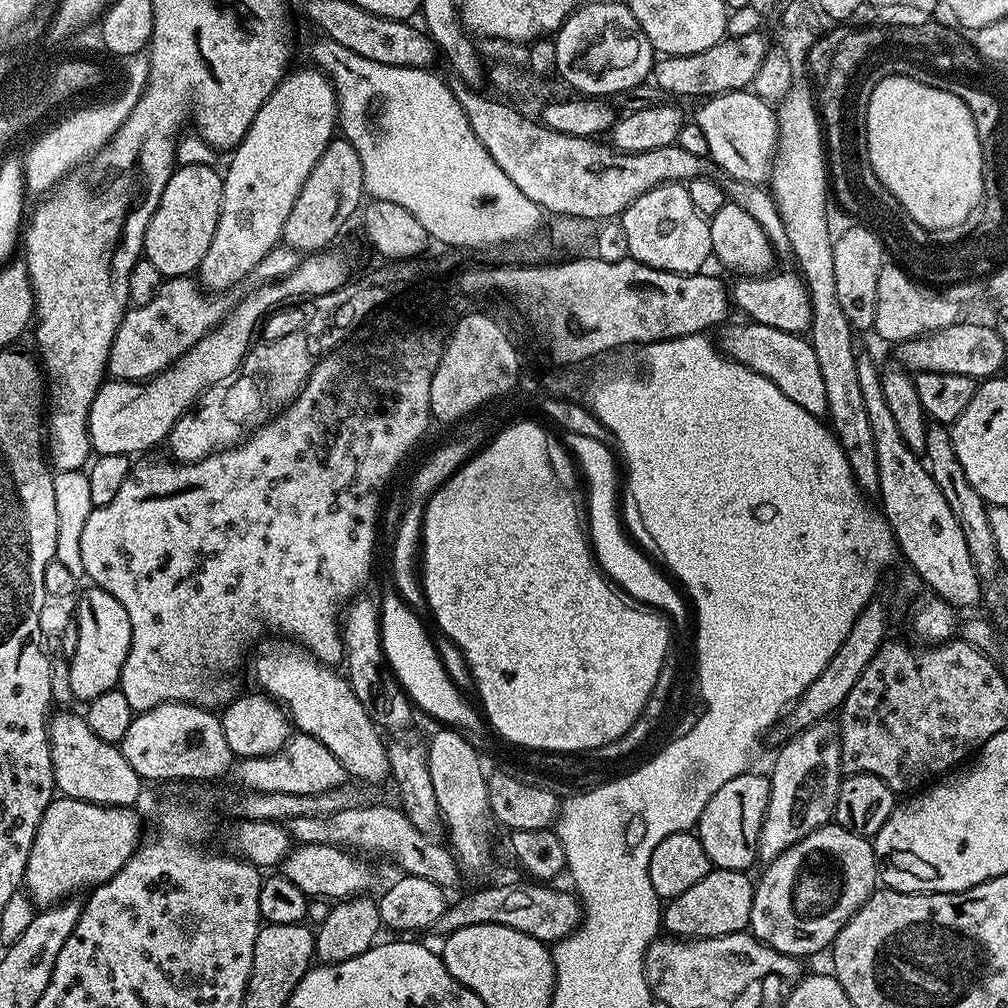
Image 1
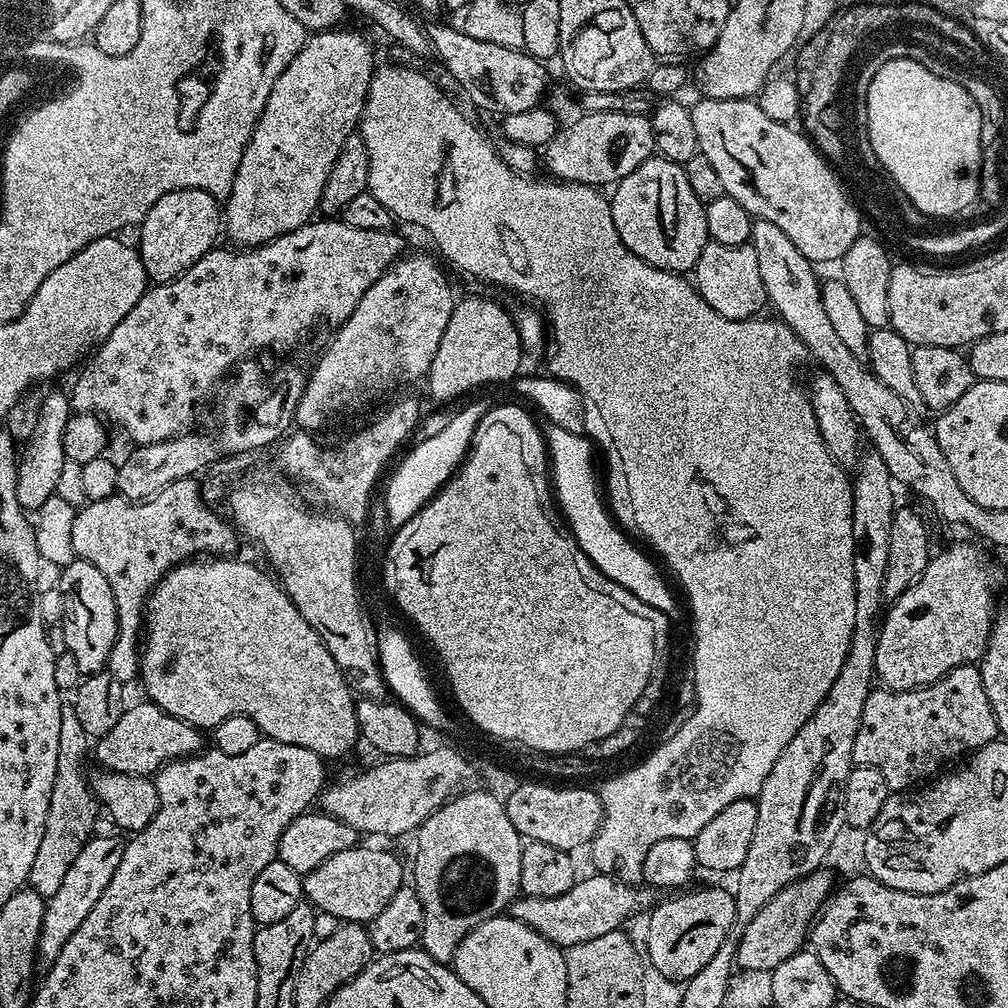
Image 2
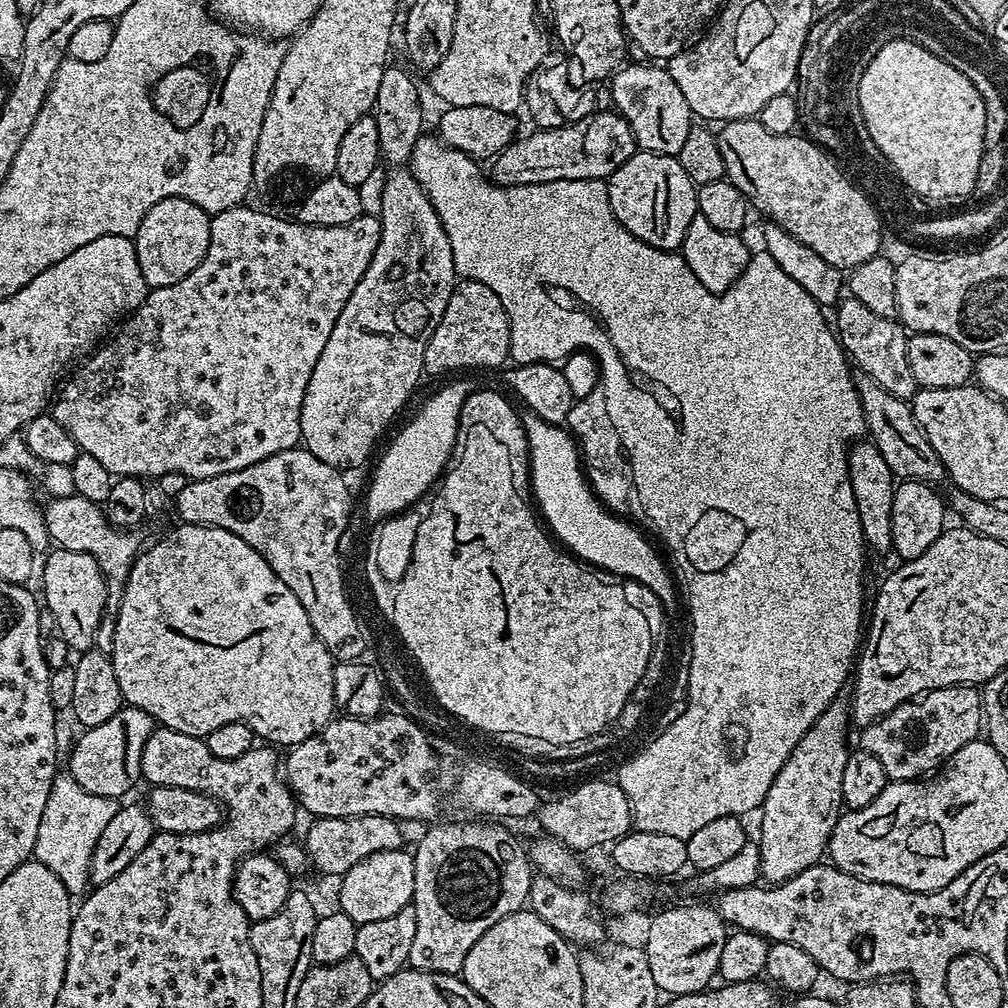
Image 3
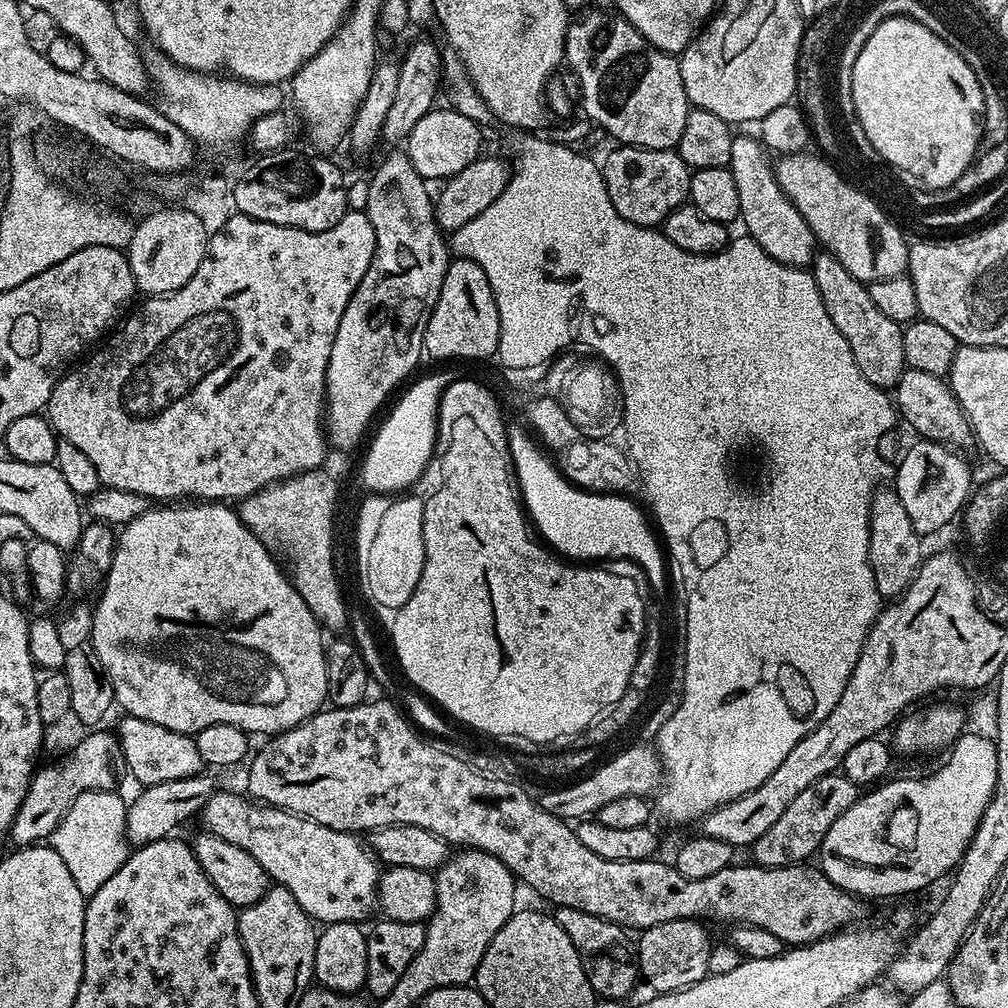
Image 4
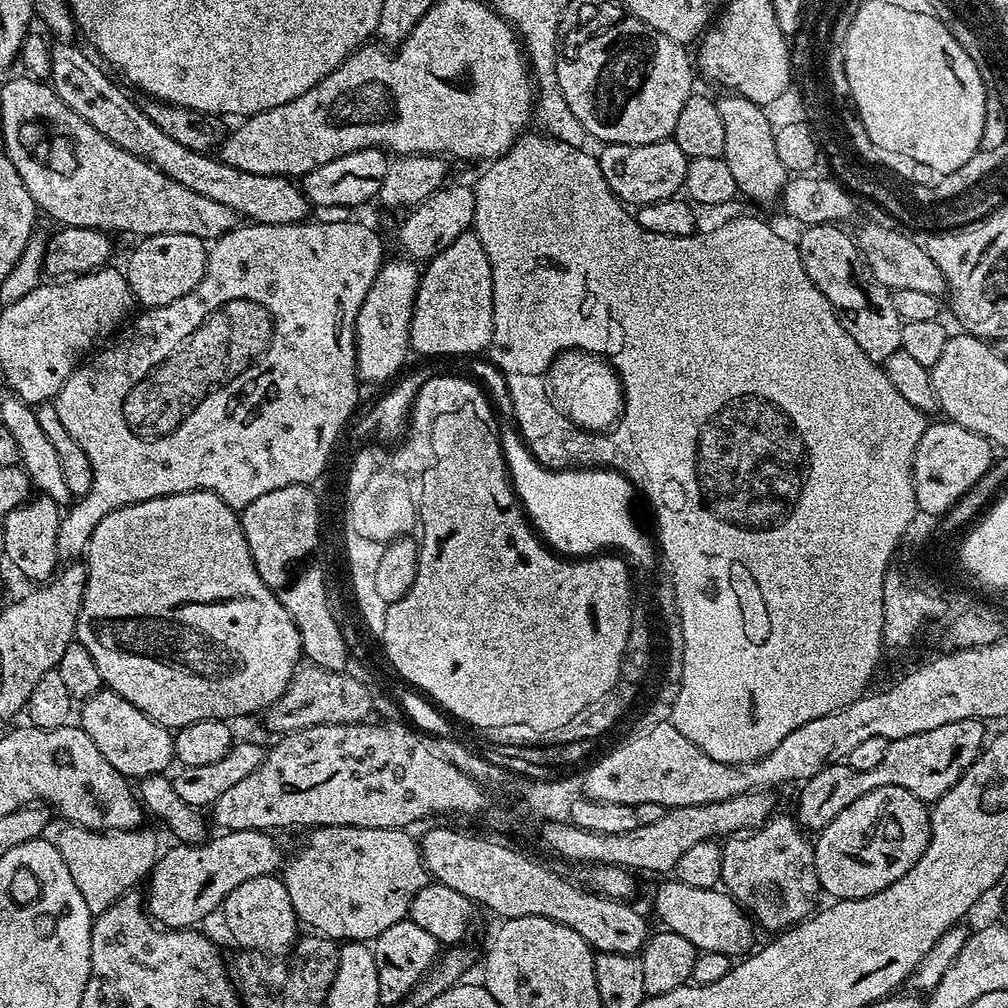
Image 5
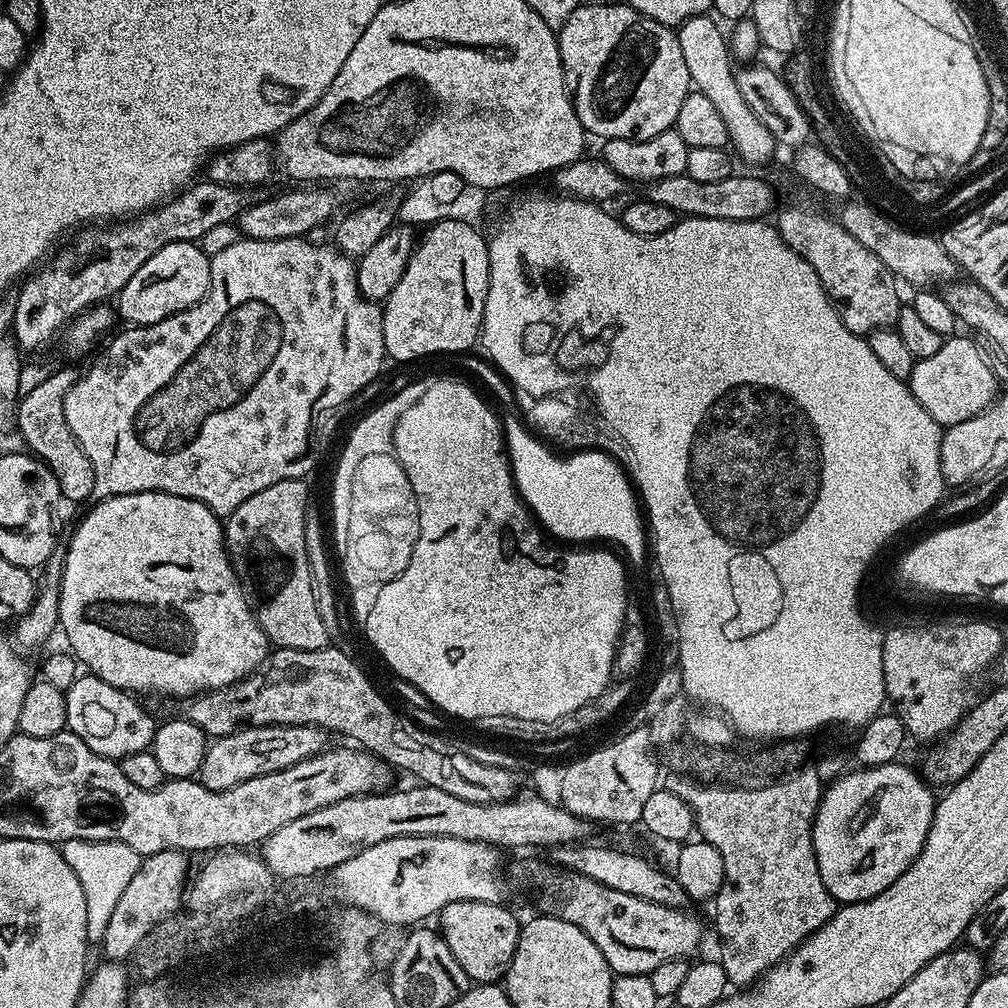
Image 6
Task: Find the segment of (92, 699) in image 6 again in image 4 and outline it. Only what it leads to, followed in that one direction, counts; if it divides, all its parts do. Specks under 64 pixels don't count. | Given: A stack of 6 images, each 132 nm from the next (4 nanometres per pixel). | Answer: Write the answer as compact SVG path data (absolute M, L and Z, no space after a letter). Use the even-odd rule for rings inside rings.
M125 715L118 727L120 745L124 755L127 775L137 780L137 785L161 784L178 778L190 778L201 775L206 765L202 754L198 754L195 739L187 732L166 730L158 722L146 722L146 718Z

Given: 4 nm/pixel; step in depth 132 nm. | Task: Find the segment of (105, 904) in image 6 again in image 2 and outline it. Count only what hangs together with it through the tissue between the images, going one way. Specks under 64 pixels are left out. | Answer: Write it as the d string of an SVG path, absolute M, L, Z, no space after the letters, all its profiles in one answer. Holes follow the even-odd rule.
M61 703L62 727L58 730L58 770L54 778L54 790L50 794L50 810L46 814L46 826L42 834L42 843L38 846L38 855L34 866L30 866L27 887L45 898L58 894L70 862L78 858L82 846L93 835L96 824L98 801L92 793L92 785L84 780L84 755L89 755L90 738L78 722L75 703Z

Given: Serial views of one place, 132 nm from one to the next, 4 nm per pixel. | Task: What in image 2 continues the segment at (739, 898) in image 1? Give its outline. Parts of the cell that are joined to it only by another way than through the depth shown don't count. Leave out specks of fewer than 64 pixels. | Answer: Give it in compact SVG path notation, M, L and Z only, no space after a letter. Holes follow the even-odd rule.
M700 888L697 890L697 892L688 892L688 893L687 892L688 891L685 891L683 894L669 895L669 896L672 896L669 898L669 900L664 900L661 902L661 904L659 901L659 903L657 903L655 907L653 907L651 911L647 913L647 916L646 916L646 919L648 919L648 954L646 950L647 963L649 965L657 967L658 970L660 970L662 974L666 976L666 978L672 979L677 982L687 982L689 979L691 979L692 976L698 974L698 972L702 970L702 968L706 966L706 964L710 962L712 958L714 958L714 954L718 953L719 947L722 946L724 942L729 939L730 934L728 934L728 931L730 930L733 931L734 925L736 923L735 898L733 896L733 893L729 891L728 888L726 889L724 888Z

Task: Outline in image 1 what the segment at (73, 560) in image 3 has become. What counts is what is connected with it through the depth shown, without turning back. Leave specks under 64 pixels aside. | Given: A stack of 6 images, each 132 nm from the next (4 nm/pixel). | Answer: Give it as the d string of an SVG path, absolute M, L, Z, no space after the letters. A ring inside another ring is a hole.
M95 586L79 593L75 601L76 616L74 623L78 626L78 646L68 660L70 666L70 690L77 701L87 702L98 698L98 694L106 694L106 690L117 687L120 683L122 666L126 662L126 654L130 650L130 618L126 618L126 610L106 590Z

